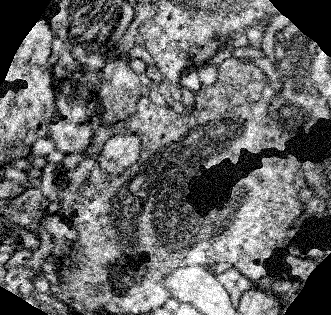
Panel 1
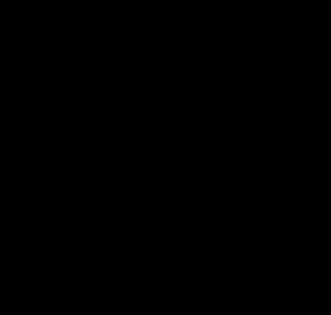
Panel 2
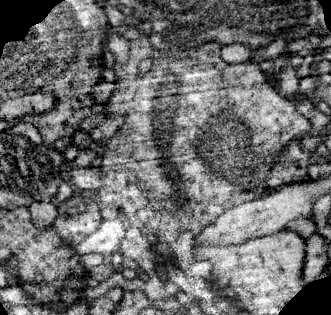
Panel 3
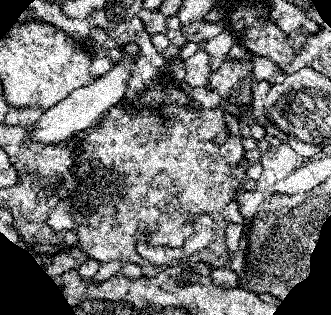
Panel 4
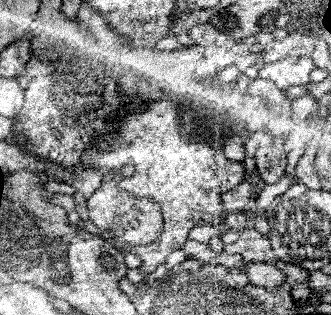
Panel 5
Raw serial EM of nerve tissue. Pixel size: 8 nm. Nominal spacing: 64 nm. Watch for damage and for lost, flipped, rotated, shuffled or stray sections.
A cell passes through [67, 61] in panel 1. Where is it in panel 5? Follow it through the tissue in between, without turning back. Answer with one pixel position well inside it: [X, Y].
[307, 172]

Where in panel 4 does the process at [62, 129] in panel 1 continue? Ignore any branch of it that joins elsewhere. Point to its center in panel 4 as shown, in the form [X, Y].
[198, 68]

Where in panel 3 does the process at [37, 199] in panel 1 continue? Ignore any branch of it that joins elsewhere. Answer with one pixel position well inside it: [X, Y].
[128, 311]

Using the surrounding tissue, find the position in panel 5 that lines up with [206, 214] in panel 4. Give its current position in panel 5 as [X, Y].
[164, 229]

